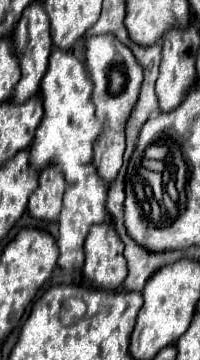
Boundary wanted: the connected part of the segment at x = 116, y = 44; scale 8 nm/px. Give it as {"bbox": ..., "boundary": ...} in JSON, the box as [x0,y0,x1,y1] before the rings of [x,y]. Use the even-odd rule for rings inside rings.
{"bbox":[85,34,143,184],"boundary":[[[105,34],[105,36],[93,36],[87,40],[85,46],[85,64],[89,68],[89,74],[95,82],[95,90],[93,90],[93,102],[97,106],[97,118],[103,124],[103,142],[97,140],[95,142],[95,158],[93,164],[97,168],[99,178],[105,184],[111,184],[111,180],[115,180],[115,176],[121,170],[121,162],[123,162],[123,150],[125,150],[125,122],[127,116],[137,100],[141,82],[143,82],[143,70],[139,66],[139,62],[135,60],[133,52],[123,46],[115,36]]]}

